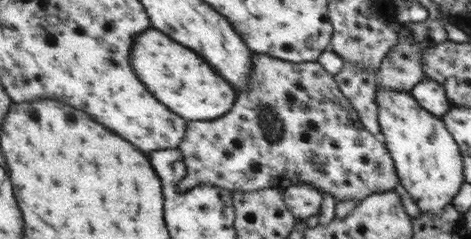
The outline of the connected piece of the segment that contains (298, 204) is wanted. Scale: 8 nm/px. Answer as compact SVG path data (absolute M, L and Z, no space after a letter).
M307 184L290 185L284 189L284 202L297 220L320 214L322 198L319 188Z

